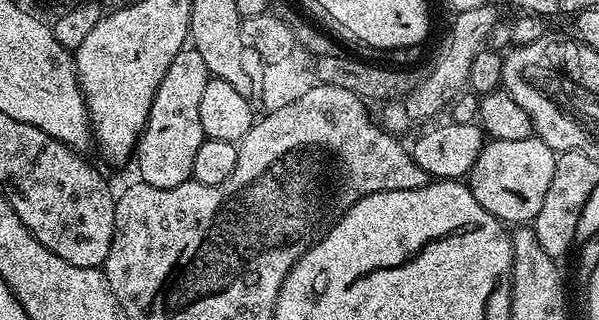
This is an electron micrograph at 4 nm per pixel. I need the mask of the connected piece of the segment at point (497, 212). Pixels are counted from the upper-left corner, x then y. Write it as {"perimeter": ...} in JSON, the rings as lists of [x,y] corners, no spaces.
{"perimeter":[[[535,135],[526,139],[489,140],[467,175],[467,187],[490,215],[505,223],[513,221],[513,226],[523,226],[535,221],[538,211],[542,211],[542,199],[546,199],[550,179],[554,179],[556,155],[555,149]]]}

